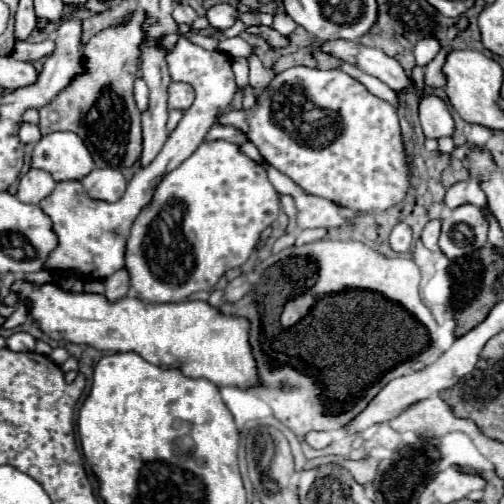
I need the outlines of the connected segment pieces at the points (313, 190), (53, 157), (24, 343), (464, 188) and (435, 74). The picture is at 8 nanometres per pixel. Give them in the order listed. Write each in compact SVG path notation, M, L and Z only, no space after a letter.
M296 66L272 78L268 88L248 110L222 112L216 122L240 130L276 170L292 178L308 194L332 200L338 206L364 212L384 212L398 204L408 190L408 166L400 140L396 108L374 94L342 70L316 70Z
M54 132L44 136L32 150L32 166L52 174L56 182L82 180L94 168L92 156L74 132Z
M14 332L14 334L8 338L6 346L8 346L10 350L14 350L14 352L34 352L36 340L34 340L34 336L30 336L28 332Z
M466 180L450 186L444 196L444 206L448 208L458 208L462 204L474 204L478 208L486 206L486 196L482 188L478 188L476 180Z
M448 50L438 52L438 56L430 64L424 66L424 82L426 82L426 86L430 86L430 88L444 88L446 80L442 80L442 64L446 60L446 52Z

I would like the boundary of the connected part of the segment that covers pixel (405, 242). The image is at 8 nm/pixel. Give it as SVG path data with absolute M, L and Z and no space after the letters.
M398 224L390 234L390 248L398 254L404 254L410 250L412 244L412 230L408 224Z

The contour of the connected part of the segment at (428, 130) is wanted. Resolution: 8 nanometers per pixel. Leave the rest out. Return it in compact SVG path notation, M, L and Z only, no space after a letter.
M426 94L420 98L418 104L420 124L426 138L440 138L440 136L452 136L454 132L454 120L448 112L448 106L442 98Z

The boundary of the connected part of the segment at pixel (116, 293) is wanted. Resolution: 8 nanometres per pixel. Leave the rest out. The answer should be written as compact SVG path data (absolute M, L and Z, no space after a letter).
M124 268L118 270L114 276L110 276L110 278L104 280L104 286L106 286L104 296L108 298L108 302L118 302L118 300L126 298L128 292L130 292L130 286L128 286L128 272L126 272Z

